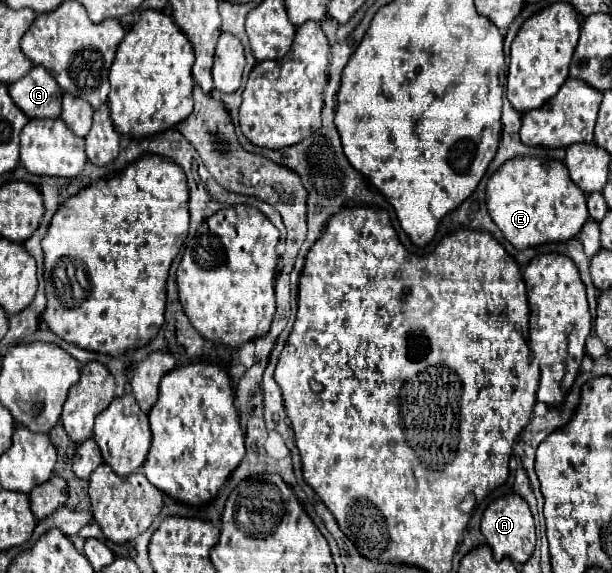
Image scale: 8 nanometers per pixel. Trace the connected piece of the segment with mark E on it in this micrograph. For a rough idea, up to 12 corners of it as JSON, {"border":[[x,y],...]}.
{"border":[[513,158],[487,210],[517,250],[575,238],[583,190],[555,160]]}

